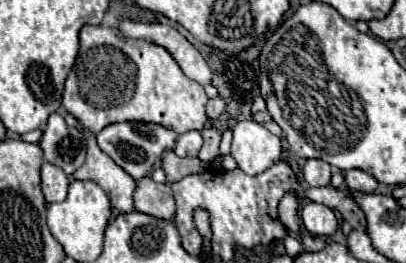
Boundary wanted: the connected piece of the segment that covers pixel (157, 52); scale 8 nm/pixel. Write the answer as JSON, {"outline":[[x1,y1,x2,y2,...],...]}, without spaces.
{"outline":[[84,26,80,30,80,54,76,58,76,64,72,72,66,78,64,94,62,94,62,106,68,114,72,114,86,130,100,132,108,124,114,122,154,122,172,128,178,134,184,134,188,130,202,130,208,122,204,114,204,106,208,102,208,96,204,88,184,76,176,60,162,48,152,42,144,40,130,40,122,36,116,28,104,28,104,26]]}

